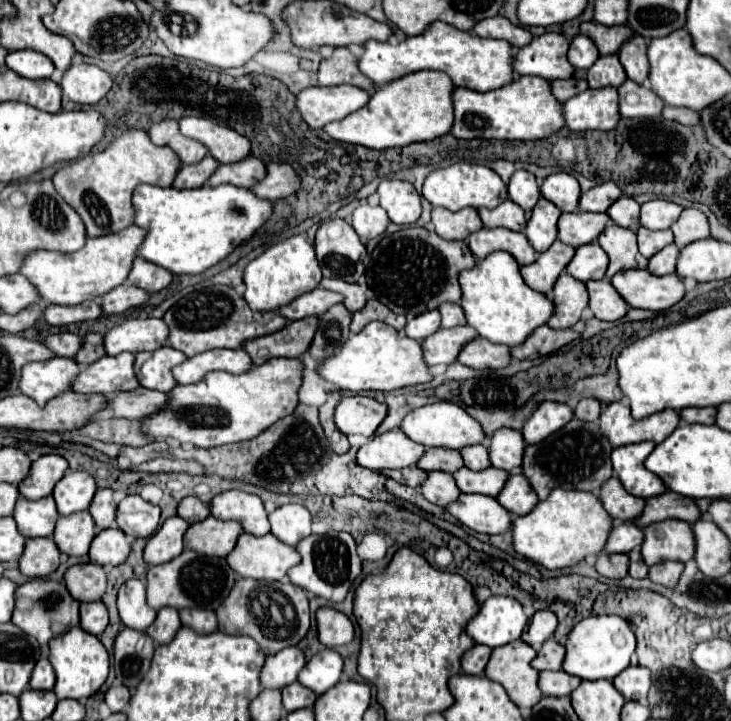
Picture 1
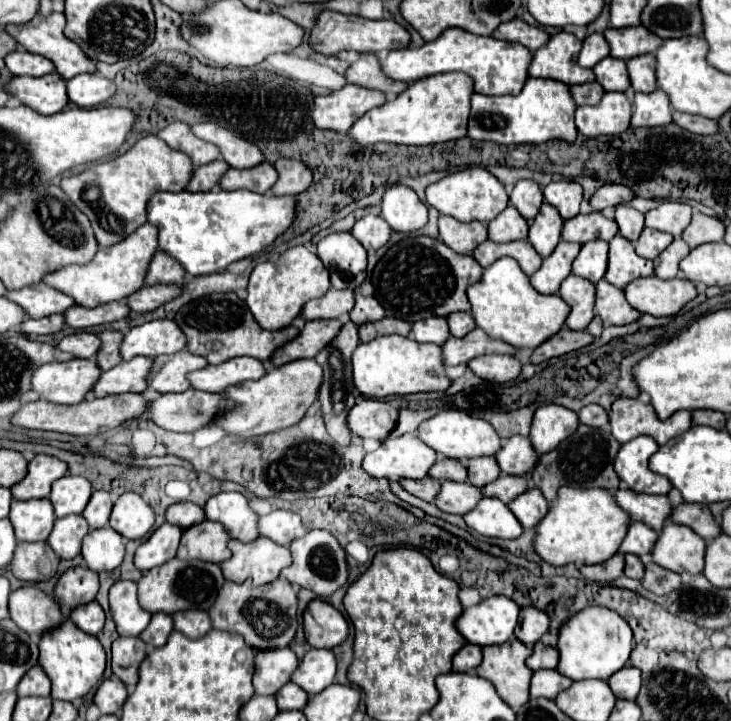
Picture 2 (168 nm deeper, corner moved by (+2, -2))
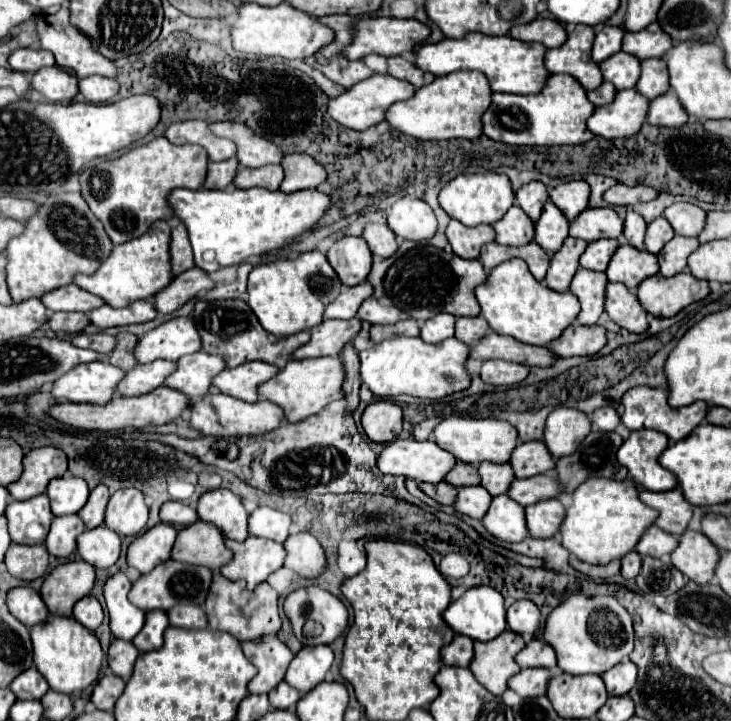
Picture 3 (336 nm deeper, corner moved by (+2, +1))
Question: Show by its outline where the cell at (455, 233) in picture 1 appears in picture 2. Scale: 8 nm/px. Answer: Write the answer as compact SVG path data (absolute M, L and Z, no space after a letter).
M439 217L439 239L461 255L471 255L479 243L487 239L487 227L479 221L461 223L453 217Z

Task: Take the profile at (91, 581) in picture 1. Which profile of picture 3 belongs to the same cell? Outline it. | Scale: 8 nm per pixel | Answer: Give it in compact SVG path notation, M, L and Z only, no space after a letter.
M73 560L49 572L41 586L41 598L51 614L71 616L77 600L87 596L95 582L95 568L83 560Z

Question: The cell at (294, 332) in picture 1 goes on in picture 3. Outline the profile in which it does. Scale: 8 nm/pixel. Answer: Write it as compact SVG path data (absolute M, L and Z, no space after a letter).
M323 320L311 330L311 342L295 350L293 358L319 358L319 356L339 356L343 348L353 342L361 330L361 320Z

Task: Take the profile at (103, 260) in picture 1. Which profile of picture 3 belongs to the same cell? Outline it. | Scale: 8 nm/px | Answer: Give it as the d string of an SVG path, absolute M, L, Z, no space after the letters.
M165 220L155 222L147 234L141 238L129 240L113 248L111 256L93 276L75 276L75 284L83 290L89 290L95 296L101 296L113 308L125 308L135 300L147 300L167 288L175 278L171 270L171 256L169 256L169 242L171 242L171 224Z

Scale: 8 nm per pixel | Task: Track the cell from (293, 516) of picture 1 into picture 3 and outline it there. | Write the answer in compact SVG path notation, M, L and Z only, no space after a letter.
M259 506L249 514L249 534L269 538L275 542L285 542L289 536L291 516L269 506Z

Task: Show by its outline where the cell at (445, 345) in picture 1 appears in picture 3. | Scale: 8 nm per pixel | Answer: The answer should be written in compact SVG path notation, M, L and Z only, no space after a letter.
M491 332L475 348L471 348L471 358L477 358L477 360L499 358L507 362L517 362L525 366L541 366L541 368L549 368L559 360L555 354L551 354L549 348L521 344L515 338L501 336L497 332Z

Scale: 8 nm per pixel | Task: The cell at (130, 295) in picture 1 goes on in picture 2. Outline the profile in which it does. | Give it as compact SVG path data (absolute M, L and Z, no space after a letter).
M151 285L151 287L141 287L139 291L131 293L125 303L131 311L135 313L145 313L145 311L153 311L159 305L171 301L173 297L177 297L181 293L181 287L177 285Z

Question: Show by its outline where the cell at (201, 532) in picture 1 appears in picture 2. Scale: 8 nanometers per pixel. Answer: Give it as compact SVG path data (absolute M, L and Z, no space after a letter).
M203 521L199 525L189 527L183 533L177 557L223 563L231 557L227 543L229 543L229 533L221 523Z

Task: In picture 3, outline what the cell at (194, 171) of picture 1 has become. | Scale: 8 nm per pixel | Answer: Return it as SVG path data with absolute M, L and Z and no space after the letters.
M229 158L223 162L211 162L209 172L207 172L207 180L205 180L205 188L225 190L233 182L237 166L239 166L237 158Z

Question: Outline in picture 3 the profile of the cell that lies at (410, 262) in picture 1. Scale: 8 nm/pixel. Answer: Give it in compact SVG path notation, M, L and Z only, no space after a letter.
M419 244L409 250L389 268L385 276L385 290L391 302L415 320L429 320L439 312L453 316L479 316L481 306L475 298L475 288L487 280L479 260L463 260L457 254L447 254L431 244Z

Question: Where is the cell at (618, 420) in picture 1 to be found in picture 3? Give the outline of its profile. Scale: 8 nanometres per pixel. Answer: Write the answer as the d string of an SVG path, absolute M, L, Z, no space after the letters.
M635 386L629 392L625 392L621 406L621 422L629 428L629 430L643 430L643 428L653 428L659 430L663 434L669 436L669 442L675 444L683 438L687 438L691 434L691 430L695 426L699 426L703 422L703 418L707 416L709 404L707 402L695 402L691 406L681 406L681 408L673 408L669 406L669 390L665 388L651 388L651 386Z

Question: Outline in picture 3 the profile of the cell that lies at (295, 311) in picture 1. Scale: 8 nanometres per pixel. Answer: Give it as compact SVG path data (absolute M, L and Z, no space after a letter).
M361 282L357 286L351 288L343 288L343 294L339 294L339 298L335 302L331 302L331 306L327 306L325 310L325 318L339 318L339 320L349 320L355 318L359 306L371 298L375 292L375 288L369 282Z

